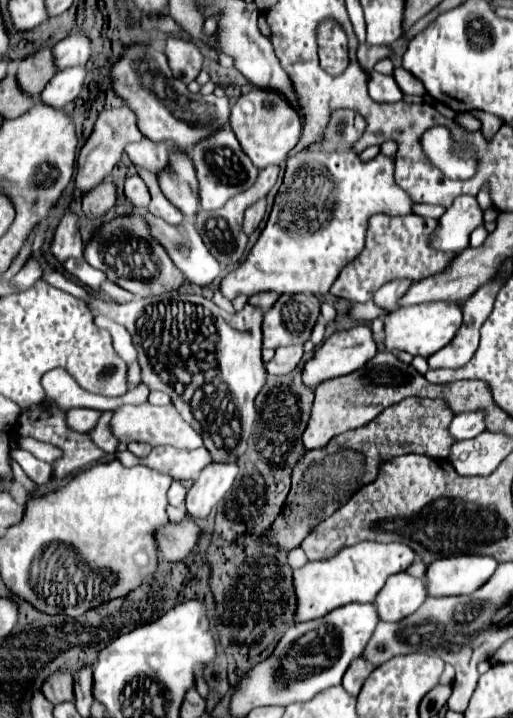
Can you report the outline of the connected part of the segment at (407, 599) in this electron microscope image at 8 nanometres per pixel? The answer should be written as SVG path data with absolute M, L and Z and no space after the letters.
M396 573L386 579L384 589L372 603L380 615L380 621L402 621L412 615L428 597L424 581L410 577L408 573Z

